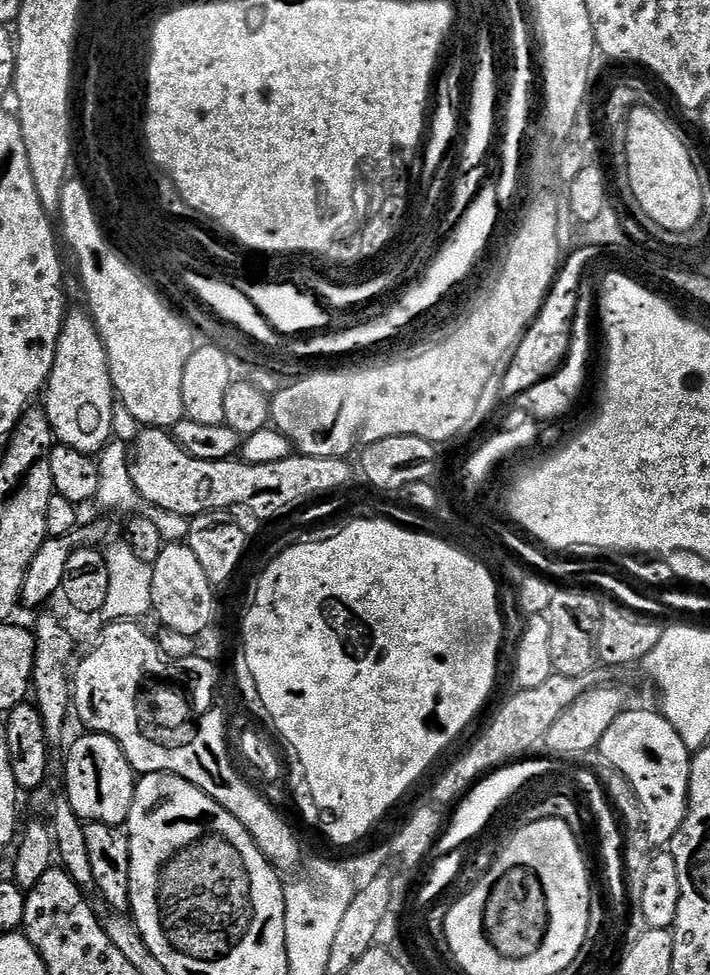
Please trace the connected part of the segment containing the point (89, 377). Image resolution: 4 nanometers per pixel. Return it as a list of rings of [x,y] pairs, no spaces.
[[[87,315],[63,317],[51,361],[48,382],[42,389],[42,411],[48,417],[53,437],[63,447],[89,454],[99,453],[114,436],[114,393],[104,346]]]

